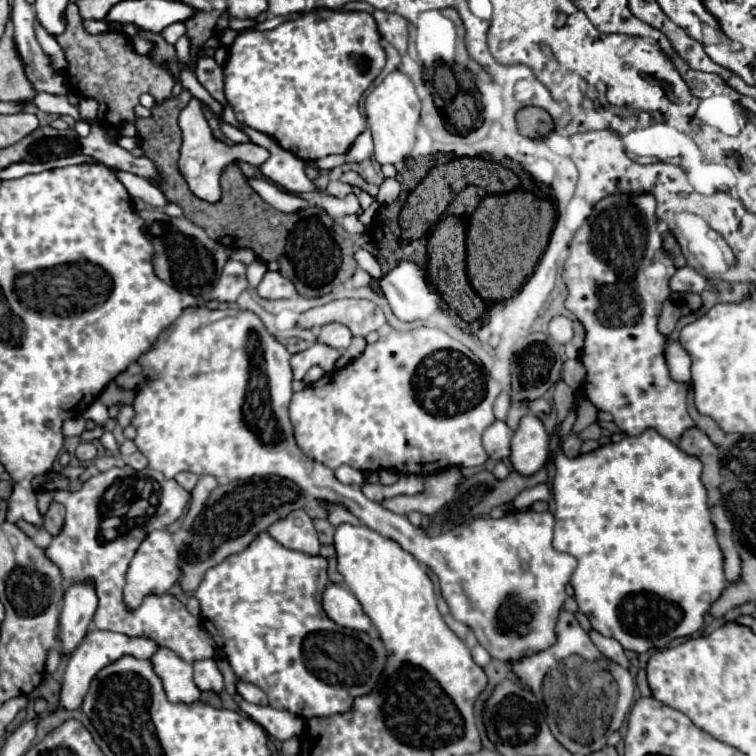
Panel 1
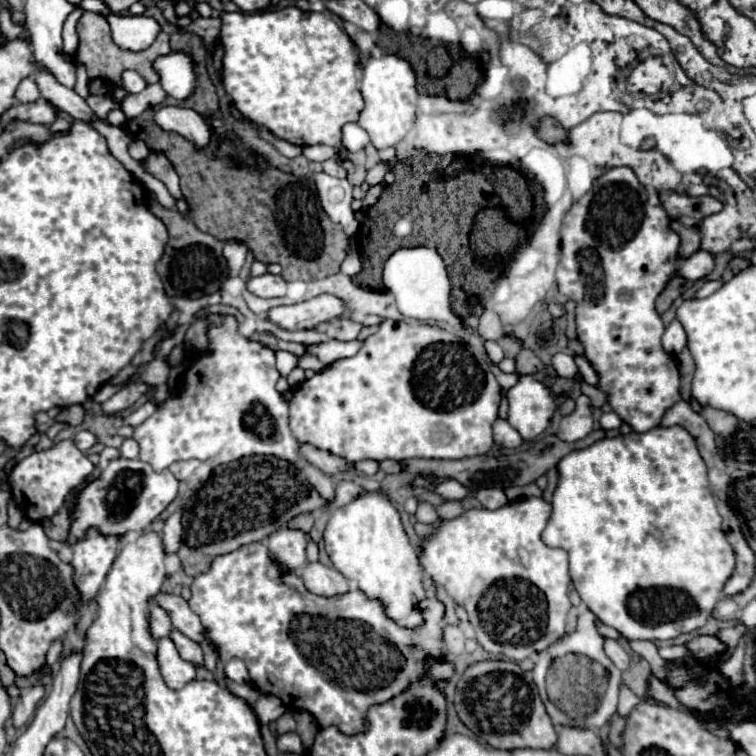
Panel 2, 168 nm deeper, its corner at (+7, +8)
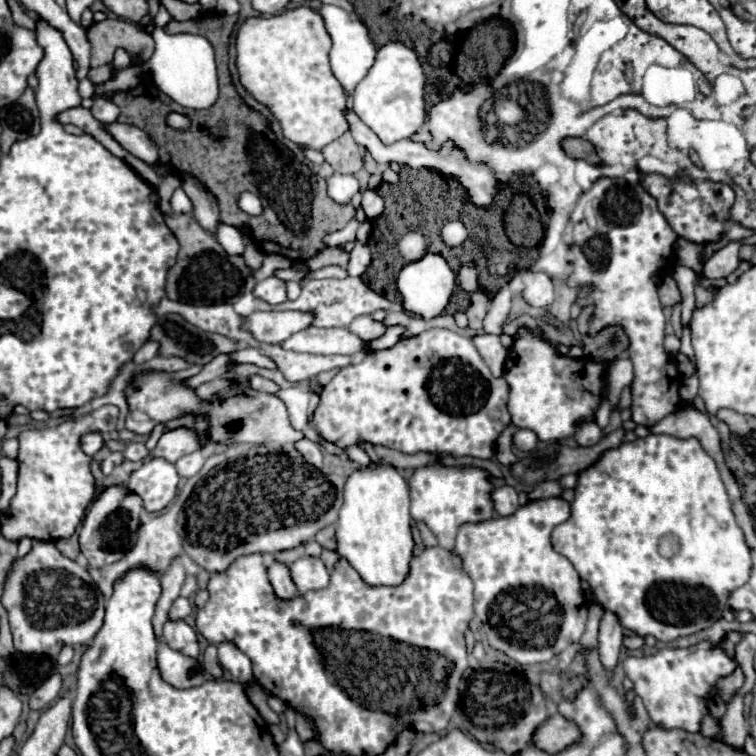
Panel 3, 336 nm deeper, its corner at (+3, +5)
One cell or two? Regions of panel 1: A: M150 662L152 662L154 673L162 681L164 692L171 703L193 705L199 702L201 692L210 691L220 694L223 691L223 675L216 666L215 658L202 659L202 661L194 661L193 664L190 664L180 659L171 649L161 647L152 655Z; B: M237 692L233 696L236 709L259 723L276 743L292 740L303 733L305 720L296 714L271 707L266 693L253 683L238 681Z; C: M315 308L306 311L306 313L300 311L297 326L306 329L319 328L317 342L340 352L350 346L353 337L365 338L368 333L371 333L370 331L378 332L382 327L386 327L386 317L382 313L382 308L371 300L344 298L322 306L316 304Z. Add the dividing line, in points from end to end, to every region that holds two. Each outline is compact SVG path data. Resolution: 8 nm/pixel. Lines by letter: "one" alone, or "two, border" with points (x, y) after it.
A: two, border (193, 664), (192, 677), (195, 686), (200, 692)
B: two, border (238, 693), (254, 704), (268, 704)
C: two, border (319, 328), (328, 322), (341, 322), (353, 336)

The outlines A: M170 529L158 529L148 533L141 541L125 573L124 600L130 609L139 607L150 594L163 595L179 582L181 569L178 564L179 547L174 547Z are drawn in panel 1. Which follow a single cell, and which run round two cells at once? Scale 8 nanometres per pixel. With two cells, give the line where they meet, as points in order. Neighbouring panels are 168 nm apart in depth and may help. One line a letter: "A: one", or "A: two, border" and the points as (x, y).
A: one

